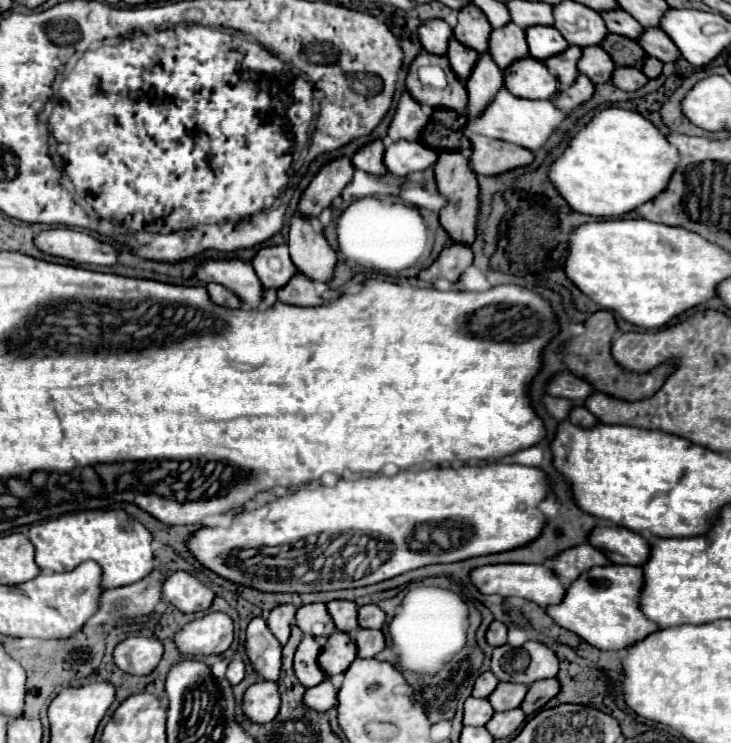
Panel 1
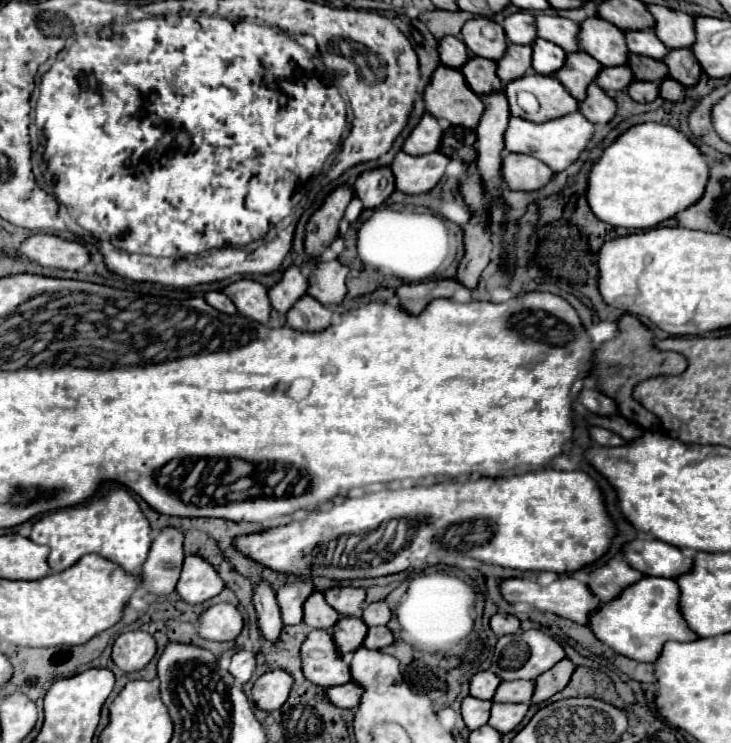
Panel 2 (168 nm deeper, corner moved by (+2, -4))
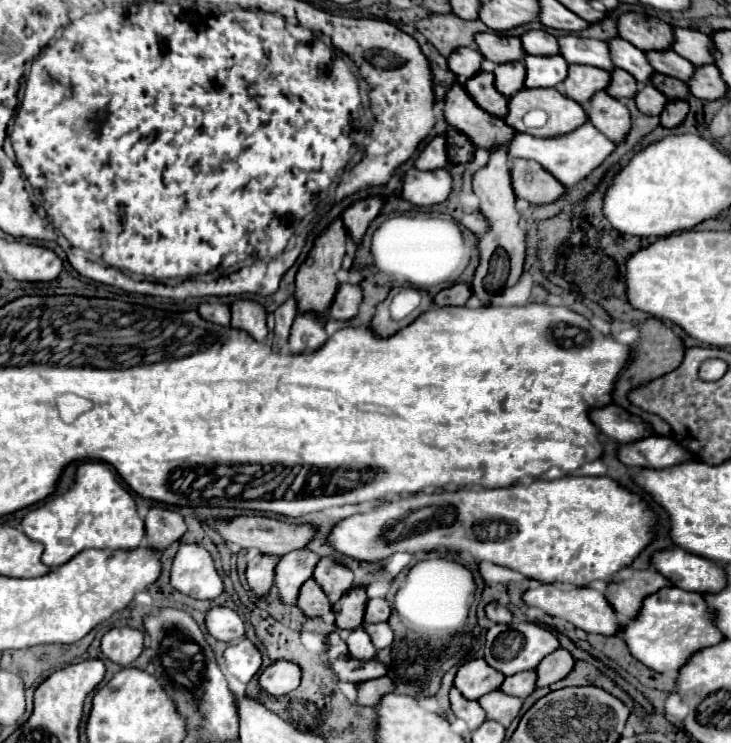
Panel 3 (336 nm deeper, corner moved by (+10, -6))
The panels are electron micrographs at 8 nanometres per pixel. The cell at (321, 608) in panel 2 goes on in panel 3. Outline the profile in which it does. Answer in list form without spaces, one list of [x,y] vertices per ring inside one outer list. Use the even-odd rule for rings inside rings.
[[[308,579],[298,595],[298,607],[306,617],[322,617],[330,611],[330,603],[328,597],[324,595],[324,591],[318,587],[318,583],[314,579]]]

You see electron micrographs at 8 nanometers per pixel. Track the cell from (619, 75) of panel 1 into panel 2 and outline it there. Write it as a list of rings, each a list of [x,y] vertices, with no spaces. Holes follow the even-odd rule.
[[[634,81],[628,87],[628,93],[638,103],[652,103],[658,97],[658,87],[660,85],[652,83],[652,81]]]

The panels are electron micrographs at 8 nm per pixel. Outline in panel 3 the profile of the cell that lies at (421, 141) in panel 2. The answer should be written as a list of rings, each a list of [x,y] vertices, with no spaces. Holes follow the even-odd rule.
[[[436,135],[432,137],[422,153],[418,155],[418,159],[414,161],[414,167],[416,169],[422,169],[422,171],[432,171],[436,167],[448,167],[448,157],[446,157],[446,149],[444,149],[444,137],[442,135]]]

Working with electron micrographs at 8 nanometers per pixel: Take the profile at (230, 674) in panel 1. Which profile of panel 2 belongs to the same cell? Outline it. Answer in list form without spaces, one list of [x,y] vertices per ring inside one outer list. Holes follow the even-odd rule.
[[[240,649],[238,653],[234,653],[232,663],[228,667],[228,671],[240,683],[248,683],[252,673],[254,673],[254,669],[256,669],[256,655],[252,651],[248,651],[248,649]]]

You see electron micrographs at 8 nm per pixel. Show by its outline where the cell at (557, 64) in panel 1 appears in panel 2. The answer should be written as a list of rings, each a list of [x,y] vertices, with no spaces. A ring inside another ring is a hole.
[[[568,53],[568,61],[566,61],[564,69],[560,69],[560,73],[556,73],[556,77],[568,89],[568,93],[572,93],[574,99],[584,101],[588,85],[594,83],[594,79],[598,77],[598,73],[602,69],[604,69],[604,65],[600,65],[588,53]]]

